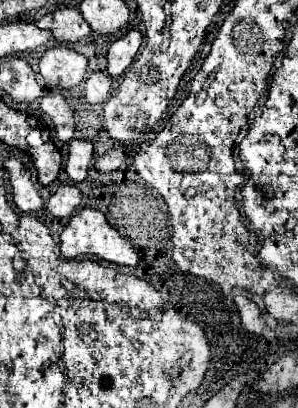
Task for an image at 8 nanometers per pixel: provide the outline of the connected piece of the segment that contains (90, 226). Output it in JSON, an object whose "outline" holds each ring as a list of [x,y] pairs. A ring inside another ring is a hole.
{"outline":[[[84,207],[82,211],[78,211],[70,223],[64,227],[62,235],[60,235],[62,243],[60,243],[60,253],[66,257],[66,259],[74,259],[78,255],[96,255],[108,263],[114,263],[114,265],[138,265],[140,261],[140,255],[136,253],[136,249],[106,221],[106,215],[100,213],[98,209],[92,209],[92,207]],[[106,253],[108,255],[114,255],[114,259],[106,259]]]}

